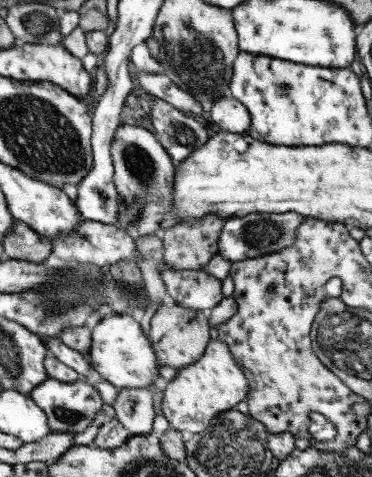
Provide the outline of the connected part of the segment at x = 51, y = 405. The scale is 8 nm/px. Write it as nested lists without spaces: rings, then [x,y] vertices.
[[[45,378],[27,394],[37,406],[41,407],[47,425],[52,432],[83,432],[95,418],[97,412],[101,412],[101,398],[91,383],[77,378],[73,382],[59,382],[53,378]]]

